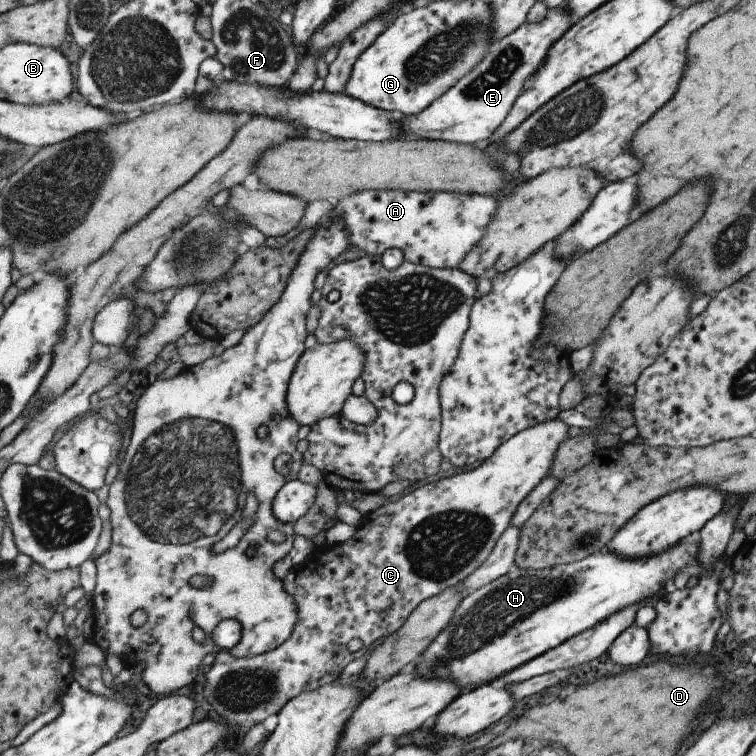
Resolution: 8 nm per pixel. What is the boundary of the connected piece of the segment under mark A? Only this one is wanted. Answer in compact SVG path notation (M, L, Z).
M384 189L345 196L330 216L343 219L343 230L351 240L349 246L358 247L366 255L381 256L395 248L413 264L461 269L463 260L486 238L487 229L497 214L498 201L489 195Z

